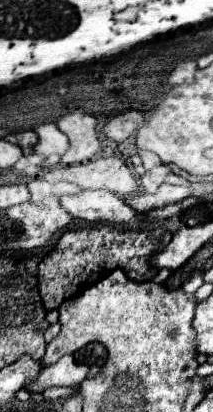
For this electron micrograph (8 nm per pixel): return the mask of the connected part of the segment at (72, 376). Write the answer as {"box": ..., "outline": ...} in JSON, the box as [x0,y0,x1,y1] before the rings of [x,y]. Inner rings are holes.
{"box":[27,354,89,394],"outline":[[[67,354],[55,364],[43,368],[37,380],[31,382],[27,390],[41,394],[53,386],[75,386],[75,384],[81,384],[87,378],[87,374],[89,374],[89,366],[75,362],[73,354]]]}

